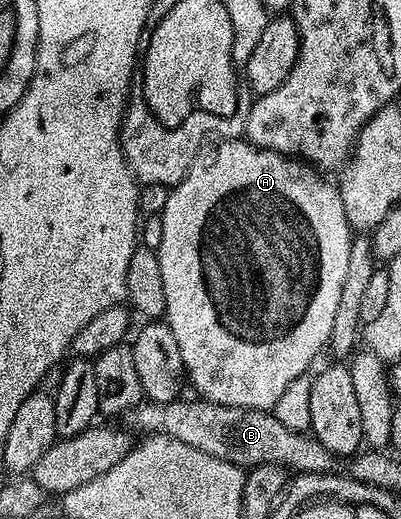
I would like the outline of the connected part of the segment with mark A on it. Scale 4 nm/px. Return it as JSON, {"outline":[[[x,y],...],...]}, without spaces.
{"outline":[[[240,137],[221,142],[219,146],[208,164],[203,161],[193,163],[187,177],[169,190],[166,205],[159,214],[162,245],[156,250],[156,255],[166,293],[166,322],[174,333],[174,341],[178,341],[187,382],[191,386],[193,383],[205,400],[224,406],[271,412],[286,387],[305,374],[309,370],[307,367],[315,361],[316,354],[329,346],[334,329],[334,312],[338,310],[338,301],[342,298],[342,281],[346,281],[346,264],[350,261],[354,232],[346,221],[346,209],[342,209],[339,190],[333,184],[331,187],[315,166],[290,155],[267,151],[265,147],[255,147]]]}

